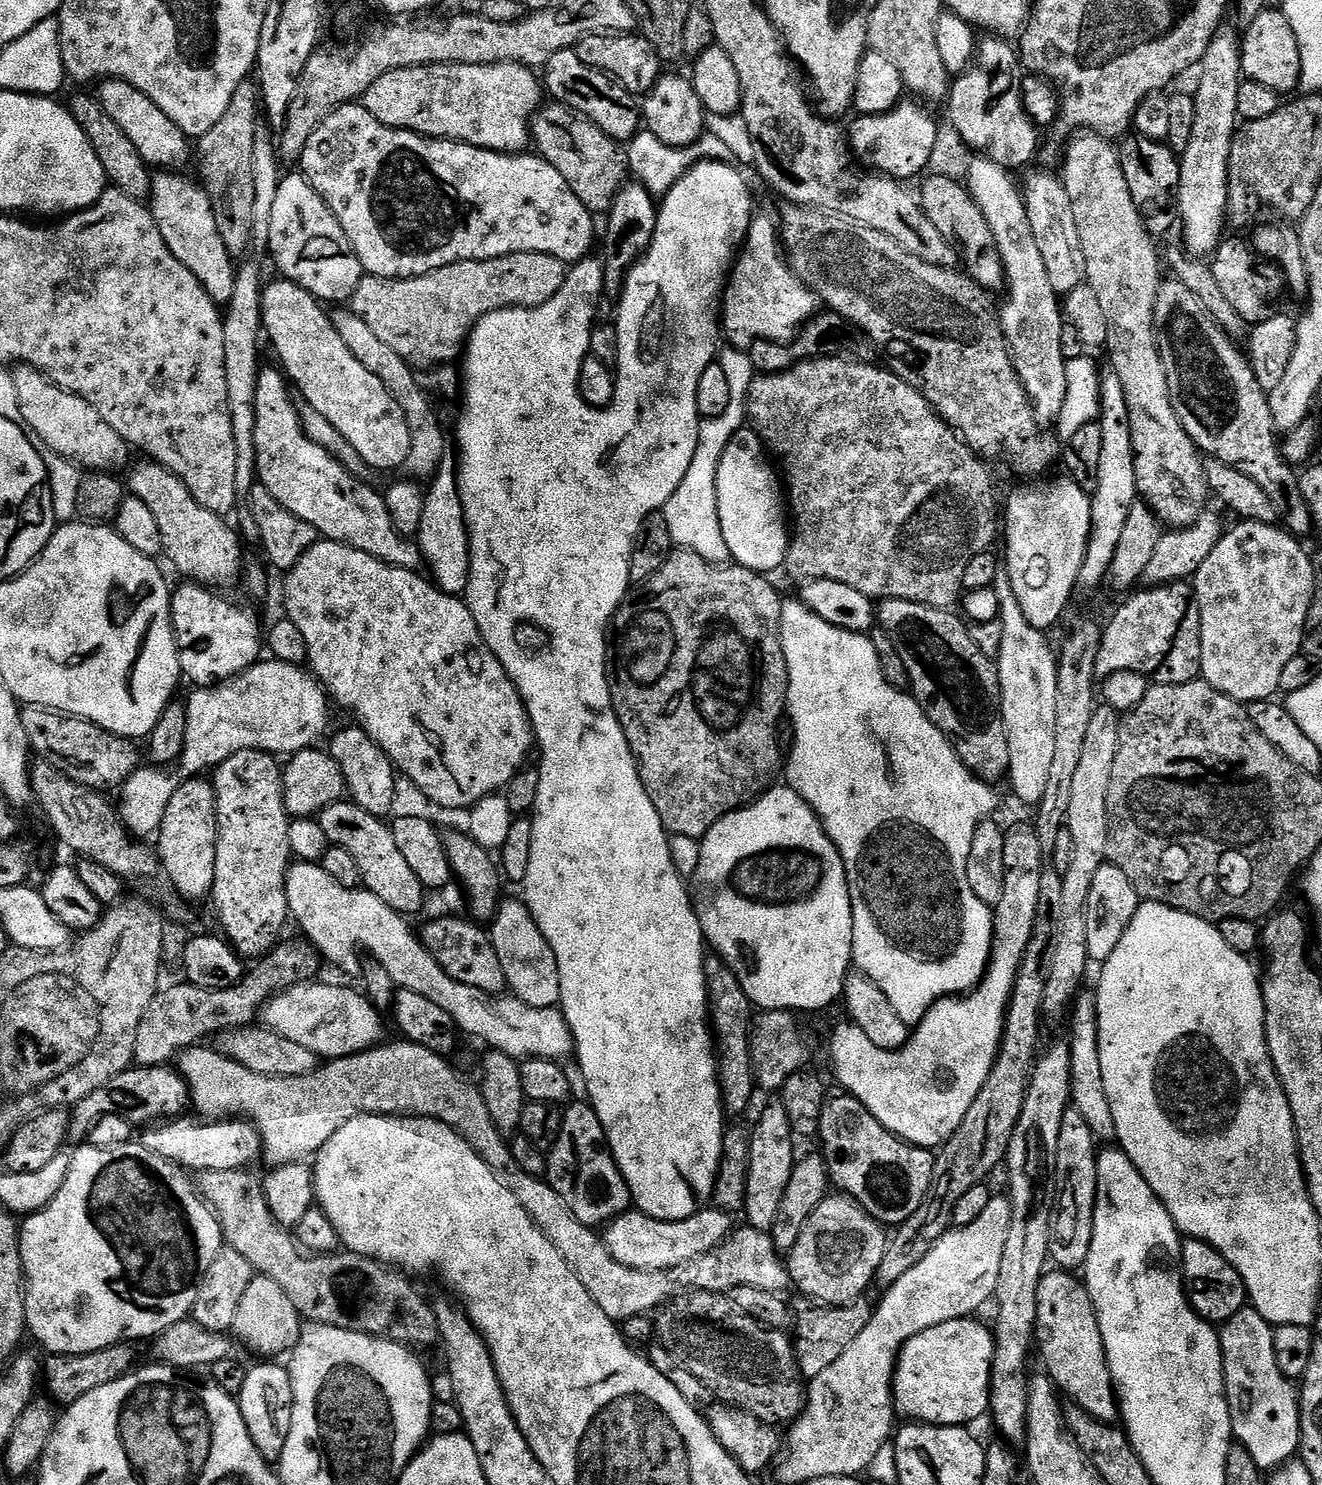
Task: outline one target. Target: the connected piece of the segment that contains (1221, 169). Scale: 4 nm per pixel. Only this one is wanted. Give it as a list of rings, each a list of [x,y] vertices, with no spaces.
[[[1221,26],[1217,28],[1214,38],[1210,42],[1210,46],[1206,46],[1206,54],[1200,59],[1198,65],[1198,73],[1200,72],[1200,81],[1196,84],[1196,92],[1194,91],[1194,99],[1196,105],[1194,106],[1194,130],[1190,134],[1190,146],[1186,146],[1186,150],[1179,157],[1180,162],[1180,189],[1176,195],[1176,203],[1178,205],[1178,224],[1182,229],[1184,227],[1184,244],[1183,247],[1187,249],[1193,257],[1208,258],[1215,252],[1216,247],[1220,241],[1225,239],[1226,232],[1224,232],[1224,224],[1226,228],[1226,221],[1230,216],[1230,209],[1228,206],[1228,163],[1230,162],[1230,150],[1232,149],[1232,139],[1236,137],[1236,129],[1238,127],[1238,90],[1242,83],[1242,58],[1240,57],[1240,41],[1242,39],[1239,31],[1235,32],[1232,28]]]

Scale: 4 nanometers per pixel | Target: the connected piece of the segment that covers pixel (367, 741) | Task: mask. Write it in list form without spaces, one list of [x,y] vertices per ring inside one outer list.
[[[358,726],[351,727],[344,728],[341,732],[333,731],[332,741],[326,744],[326,751],[342,766],[344,787],[351,803],[362,806],[362,810],[366,810],[371,816],[391,817],[392,807],[396,804],[397,769],[392,759],[378,746],[378,742],[370,738],[370,734],[366,734]]]

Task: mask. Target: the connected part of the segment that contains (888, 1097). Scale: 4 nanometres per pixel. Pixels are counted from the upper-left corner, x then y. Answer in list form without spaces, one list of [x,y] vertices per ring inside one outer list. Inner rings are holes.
[[[1031,823],[1016,824],[1012,829],[1009,827],[1005,831],[1004,837],[1006,838],[1006,874],[1004,875],[1004,885],[1002,886],[1002,898],[994,905],[992,957],[988,959],[988,968],[985,970],[982,979],[980,979],[980,983],[967,994],[945,996],[943,1000],[938,1000],[934,1006],[930,1006],[928,1013],[922,1018],[922,1022],[911,1029],[908,1040],[895,1052],[887,1052],[878,1046],[874,1046],[874,1042],[870,1042],[870,1038],[866,1038],[866,1034],[862,1034],[862,1030],[858,1030],[858,1026],[851,1022],[843,1022],[844,1024],[838,1025],[832,1032],[832,1068],[836,1071],[837,1082],[840,1083],[837,1085],[848,1095],[858,1098],[858,1102],[862,1102],[862,1106],[866,1106],[866,1110],[870,1110],[870,1114],[874,1114],[874,1118],[878,1118],[878,1122],[882,1126],[886,1126],[886,1130],[890,1130],[901,1140],[905,1140],[907,1144],[916,1144],[919,1148],[939,1149],[940,1145],[945,1144],[954,1134],[954,1130],[958,1130],[958,1126],[962,1126],[962,1118],[966,1118],[966,1110],[970,1110],[970,1105],[974,1103],[974,1098],[978,1098],[978,1090],[982,1090],[982,1086],[986,1086],[986,1078],[990,1078],[990,1070],[994,1066],[996,1059],[1000,1057],[1000,1046],[1003,1044],[1003,1028],[1008,1010],[1008,1001],[1015,989],[1015,980],[1019,976],[1020,962],[1024,959],[1027,946],[1030,945],[1032,931],[1035,928],[1036,907],[1038,906],[1038,882],[1040,871],[1042,870],[1041,843],[1038,842],[1038,834]]]

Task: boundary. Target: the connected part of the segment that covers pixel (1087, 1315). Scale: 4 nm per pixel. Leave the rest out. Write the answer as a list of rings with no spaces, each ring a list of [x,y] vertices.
[[[1063,1270],[1045,1271],[1038,1282],[1035,1343],[1039,1359],[1040,1356],[1044,1359],[1043,1371],[1067,1399],[1068,1396],[1072,1399],[1069,1401],[1075,1407],[1086,1410],[1086,1414],[1098,1418],[1103,1424],[1115,1425],[1121,1419],[1120,1401],[1112,1383],[1094,1302],[1079,1275]]]

